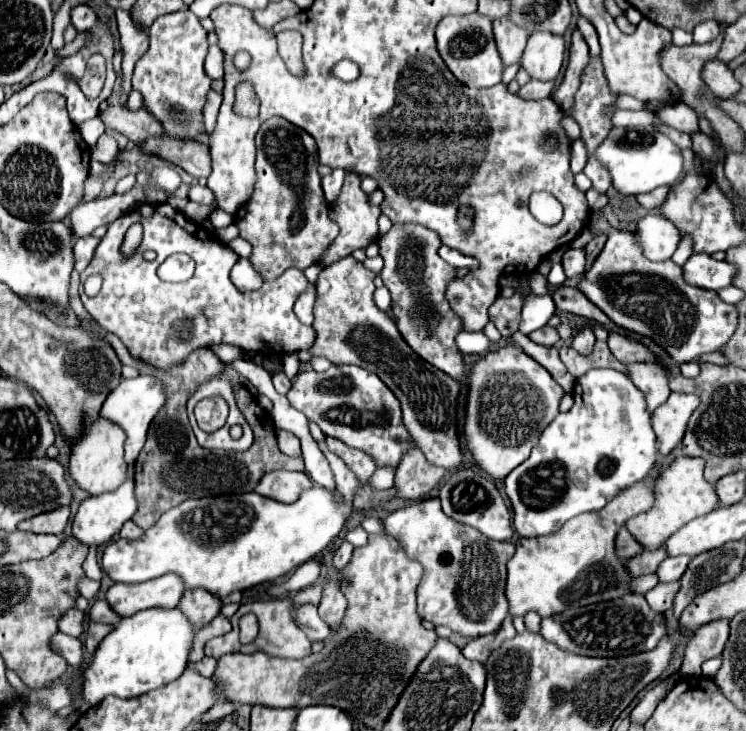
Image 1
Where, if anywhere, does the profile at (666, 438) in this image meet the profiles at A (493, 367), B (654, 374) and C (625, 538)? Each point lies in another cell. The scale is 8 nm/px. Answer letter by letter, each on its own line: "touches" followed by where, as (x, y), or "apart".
A: apart
B: touches (661, 404)
C: apart

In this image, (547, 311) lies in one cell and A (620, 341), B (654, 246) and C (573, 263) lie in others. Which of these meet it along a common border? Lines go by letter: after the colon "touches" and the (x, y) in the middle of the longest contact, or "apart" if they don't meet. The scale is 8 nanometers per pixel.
A: apart
B: apart
C: apart

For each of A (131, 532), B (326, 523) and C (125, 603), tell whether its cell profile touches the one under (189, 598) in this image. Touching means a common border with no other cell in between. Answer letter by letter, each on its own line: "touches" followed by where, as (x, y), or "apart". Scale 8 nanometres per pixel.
A: apart
B: touches (205, 590)
C: touches (180, 598)

